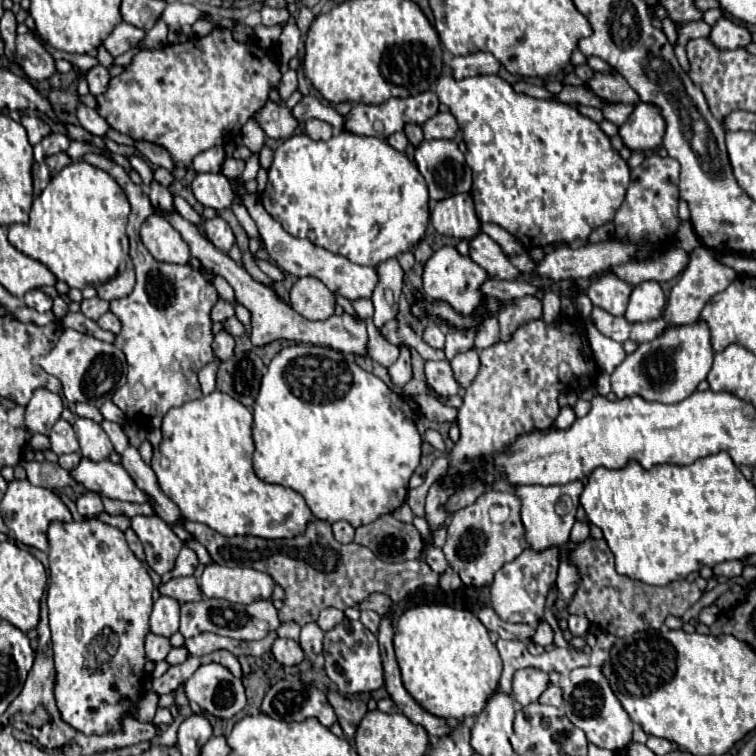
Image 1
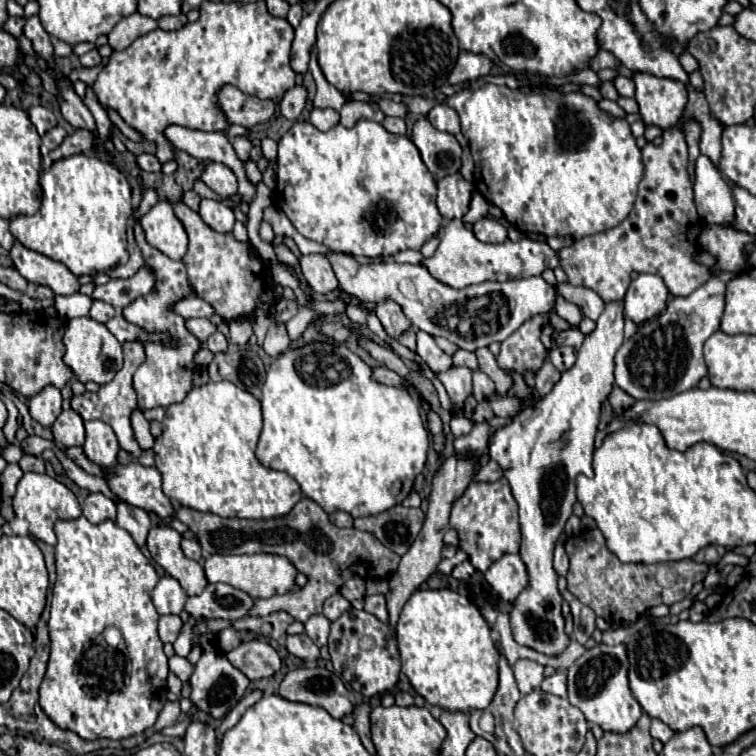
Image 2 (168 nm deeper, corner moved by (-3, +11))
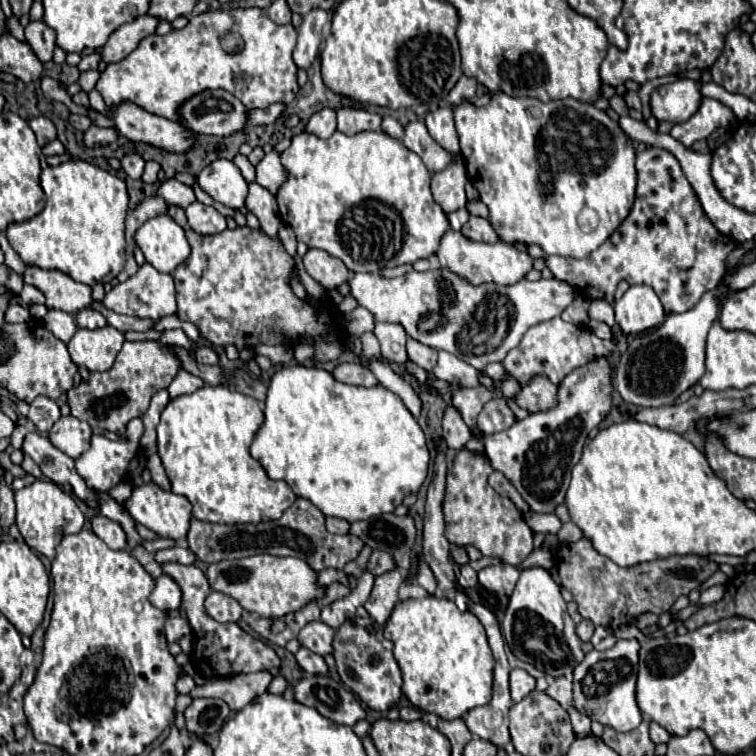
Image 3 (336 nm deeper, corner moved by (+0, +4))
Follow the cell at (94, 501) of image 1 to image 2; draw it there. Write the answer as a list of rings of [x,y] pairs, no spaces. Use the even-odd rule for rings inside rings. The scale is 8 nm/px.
[[[90,494],[82,504],[82,512],[92,524],[100,524],[100,522],[116,518],[114,502],[106,498],[104,494]]]

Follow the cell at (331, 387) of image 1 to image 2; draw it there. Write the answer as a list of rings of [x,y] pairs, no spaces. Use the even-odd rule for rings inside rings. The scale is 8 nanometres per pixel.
[[[312,342],[312,344],[306,344],[302,348],[286,350],[284,354],[280,354],[272,362],[272,366],[268,370],[268,376],[266,376],[266,382],[264,382],[264,388],[262,388],[262,412],[264,412],[264,428],[262,428],[262,434],[260,434],[258,448],[256,448],[256,458],[266,468],[290,474],[300,484],[304,496],[308,496],[310,500],[320,504],[328,514],[342,510],[342,512],[348,512],[352,518],[360,518],[360,516],[374,516],[374,514],[386,512],[388,508],[392,508],[396,504],[402,504],[402,500],[412,490],[414,478],[424,470],[426,454],[428,454],[428,448],[430,448],[430,436],[428,436],[428,430],[426,430],[426,426],[422,422],[418,404],[414,402],[414,398],[410,396],[408,390],[386,386],[386,384],[380,384],[380,382],[372,380],[370,366],[364,364],[346,346],[338,346],[336,348],[332,344]]]

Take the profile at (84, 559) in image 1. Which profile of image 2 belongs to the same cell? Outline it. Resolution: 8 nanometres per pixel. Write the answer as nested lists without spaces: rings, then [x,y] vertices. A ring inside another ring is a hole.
[[[84,516],[78,520],[56,522],[56,584],[50,608],[50,660],[40,686],[40,708],[60,728],[72,730],[82,740],[122,740],[138,736],[152,728],[166,704],[168,656],[158,636],[158,618],[150,592],[158,582],[158,574],[148,558],[140,552],[132,536],[118,528],[116,522],[90,524]],[[114,626],[122,634],[118,648],[104,640],[104,630]]]

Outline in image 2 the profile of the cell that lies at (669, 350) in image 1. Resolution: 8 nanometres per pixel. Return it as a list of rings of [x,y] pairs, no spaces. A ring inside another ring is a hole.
[[[732,272],[712,274],[710,280],[704,282],[698,290],[694,290],[688,298],[672,298],[668,302],[668,308],[660,316],[640,324],[636,334],[630,340],[626,340],[616,354],[616,384],[634,400],[664,400],[698,386],[698,382],[708,372],[702,356],[702,346],[720,328],[720,318],[724,314],[726,284],[736,276],[738,274],[732,274]]]

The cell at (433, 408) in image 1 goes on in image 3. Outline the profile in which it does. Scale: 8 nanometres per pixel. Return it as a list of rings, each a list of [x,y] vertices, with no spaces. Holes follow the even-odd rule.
[[[341,363],[333,369],[333,375],[341,383],[351,383],[351,385],[363,385],[363,387],[373,387],[377,385],[377,377],[363,367],[361,363]]]

